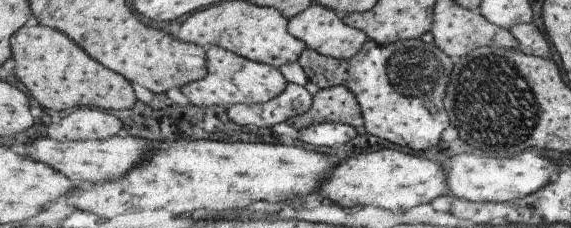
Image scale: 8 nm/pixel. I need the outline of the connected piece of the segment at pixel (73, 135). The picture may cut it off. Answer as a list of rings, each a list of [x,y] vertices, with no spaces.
[[[98,108],[75,110],[58,123],[50,123],[48,136],[57,141],[87,141],[115,137],[123,133],[122,121]]]

